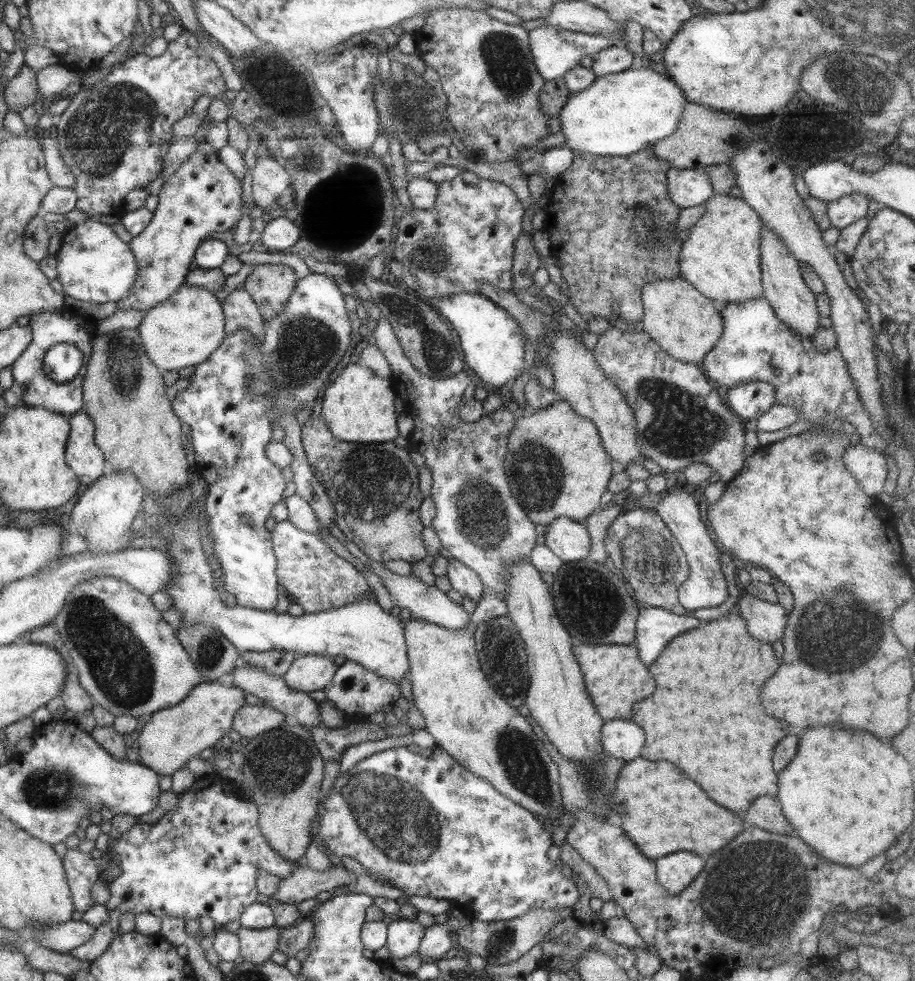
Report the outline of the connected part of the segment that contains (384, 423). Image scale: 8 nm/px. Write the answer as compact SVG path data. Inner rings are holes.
M349 363L325 391L321 418L338 440L359 443L393 441L398 435L396 417L400 410L397 394L388 379L376 376L363 363Z

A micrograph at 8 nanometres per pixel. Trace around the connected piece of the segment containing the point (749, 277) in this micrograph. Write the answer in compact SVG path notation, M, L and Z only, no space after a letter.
M732 194L712 195L708 198L706 212L692 224L690 235L680 252L681 278L686 280L692 287L714 302L722 304L742 303L748 300L755 300L764 296L762 289L761 272L761 233L763 222L759 214L741 197L734 197Z

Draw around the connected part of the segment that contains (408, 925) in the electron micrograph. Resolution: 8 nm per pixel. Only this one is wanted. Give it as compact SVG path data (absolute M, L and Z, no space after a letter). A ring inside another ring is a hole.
M405 918L388 924L386 948L396 959L406 958L419 950L425 928L416 921Z

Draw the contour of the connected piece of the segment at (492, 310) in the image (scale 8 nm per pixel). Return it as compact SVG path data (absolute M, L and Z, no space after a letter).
M470 293L441 297L432 304L443 319L456 329L466 364L484 384L501 388L523 374L524 337L520 325L506 310L481 294Z

